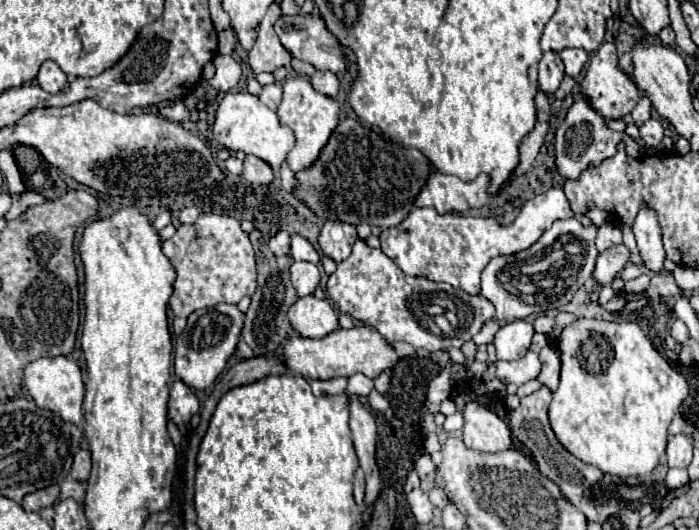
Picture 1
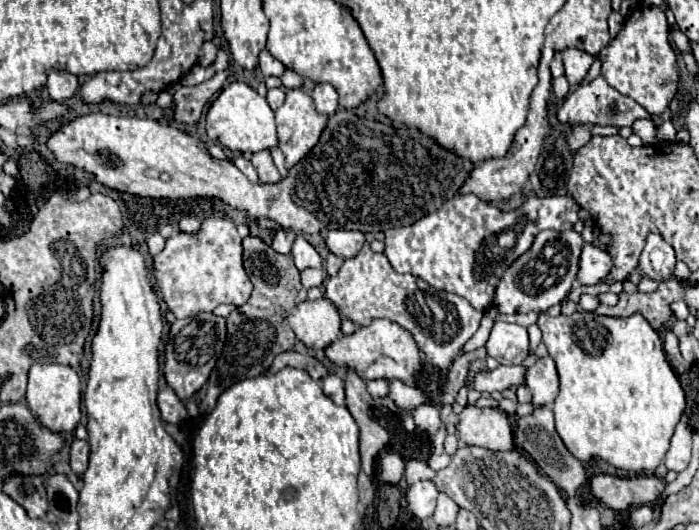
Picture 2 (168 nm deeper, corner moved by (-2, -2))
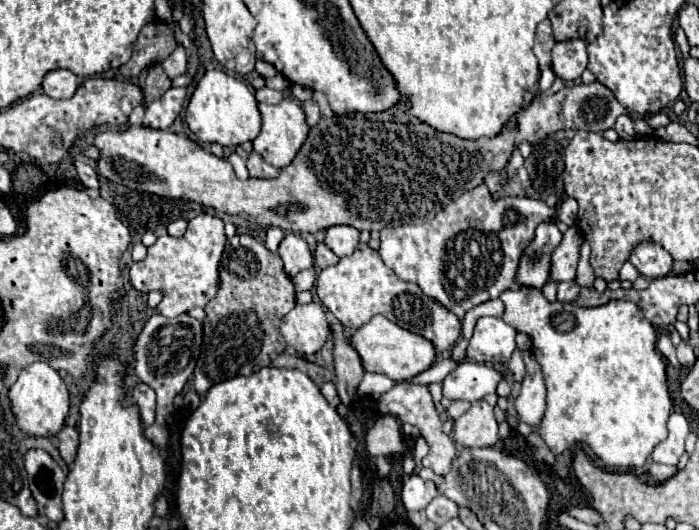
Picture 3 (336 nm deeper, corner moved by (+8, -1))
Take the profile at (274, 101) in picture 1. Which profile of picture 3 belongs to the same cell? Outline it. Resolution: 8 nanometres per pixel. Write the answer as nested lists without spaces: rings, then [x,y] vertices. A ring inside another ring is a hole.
[[[260,88],[260,90],[256,90],[256,100],[258,102],[266,102],[266,104],[278,104],[278,102],[282,102],[282,98],[284,98],[284,94],[282,92],[278,92],[278,90],[272,90],[272,88]]]

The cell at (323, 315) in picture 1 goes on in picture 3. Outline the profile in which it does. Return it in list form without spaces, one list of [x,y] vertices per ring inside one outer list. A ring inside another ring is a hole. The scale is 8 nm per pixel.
[[[316,302],[296,304],[294,310],[282,318],[280,334],[298,354],[316,354],[330,336],[324,308]]]

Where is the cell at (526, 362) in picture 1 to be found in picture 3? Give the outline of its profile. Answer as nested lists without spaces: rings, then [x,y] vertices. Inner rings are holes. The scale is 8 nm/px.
[[[462,362],[454,372],[442,380],[442,394],[450,400],[482,400],[486,394],[494,394],[502,374],[492,366]]]

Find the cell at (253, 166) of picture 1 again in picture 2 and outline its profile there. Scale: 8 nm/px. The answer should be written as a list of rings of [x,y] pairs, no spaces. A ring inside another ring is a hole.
[[[258,151],[258,153],[254,153],[254,155],[252,155],[252,165],[254,165],[254,169],[258,171],[260,183],[278,183],[278,181],[282,179],[268,151]]]

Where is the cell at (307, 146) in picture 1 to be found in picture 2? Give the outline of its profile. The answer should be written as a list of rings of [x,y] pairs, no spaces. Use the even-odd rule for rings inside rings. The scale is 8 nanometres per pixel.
[[[304,89],[286,91],[286,101],[276,111],[276,127],[278,127],[278,139],[280,139],[278,147],[286,157],[286,169],[292,169],[300,159],[304,159],[310,153],[310,149],[318,143],[326,123],[328,123],[328,117],[316,111],[312,97]]]

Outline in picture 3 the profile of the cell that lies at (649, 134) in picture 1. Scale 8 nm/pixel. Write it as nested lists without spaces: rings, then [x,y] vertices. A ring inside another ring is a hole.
[[[620,116],[620,118],[616,120],[616,124],[614,124],[614,130],[618,132],[618,136],[620,136],[622,140],[632,140],[632,138],[636,136],[634,124],[632,124],[630,116]]]

